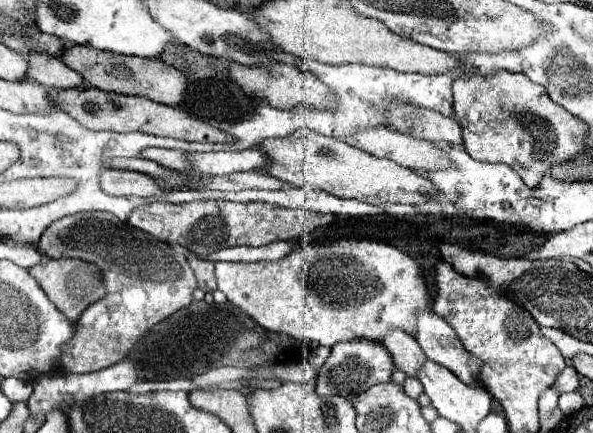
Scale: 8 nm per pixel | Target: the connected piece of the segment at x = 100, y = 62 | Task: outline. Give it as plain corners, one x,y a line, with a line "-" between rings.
69,46
63,50
61,60
69,68
79,72
85,78
85,84
99,90
107,90
107,92
145,96
145,98
151,98
153,102
177,106
183,100
187,90
185,76
173,66
163,64
159,58
137,58
137,56
123,56
123,54
97,50
91,46

